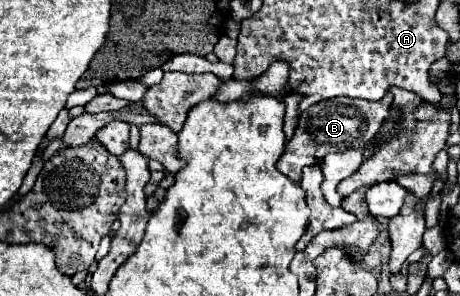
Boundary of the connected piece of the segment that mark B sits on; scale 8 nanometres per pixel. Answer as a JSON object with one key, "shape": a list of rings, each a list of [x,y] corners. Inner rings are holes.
{"shape":[[[387,93],[381,101],[337,97],[337,99],[311,105],[307,111],[301,113],[295,135],[287,143],[281,159],[277,161],[277,169],[289,179],[299,183],[303,167],[319,165],[327,153],[337,153],[337,151],[347,151],[347,149],[365,149],[367,141],[375,137],[383,121],[389,117],[391,103],[393,103],[393,95]]]}

